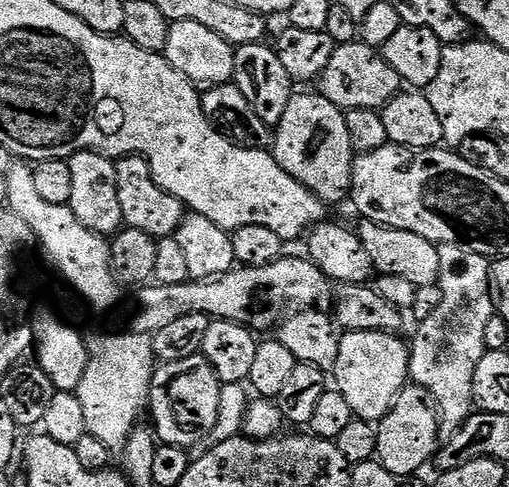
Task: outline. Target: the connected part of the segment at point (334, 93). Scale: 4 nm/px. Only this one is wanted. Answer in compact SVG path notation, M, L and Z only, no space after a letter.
M357 41L337 45L334 49L334 57L330 57L326 67L322 69L318 86L320 86L318 87L319 94L324 95L326 101L338 105L343 112L350 109L374 109L375 111L380 111L395 95L400 94L402 80L398 77L398 73L394 73L394 69L390 69L390 65L377 48Z

